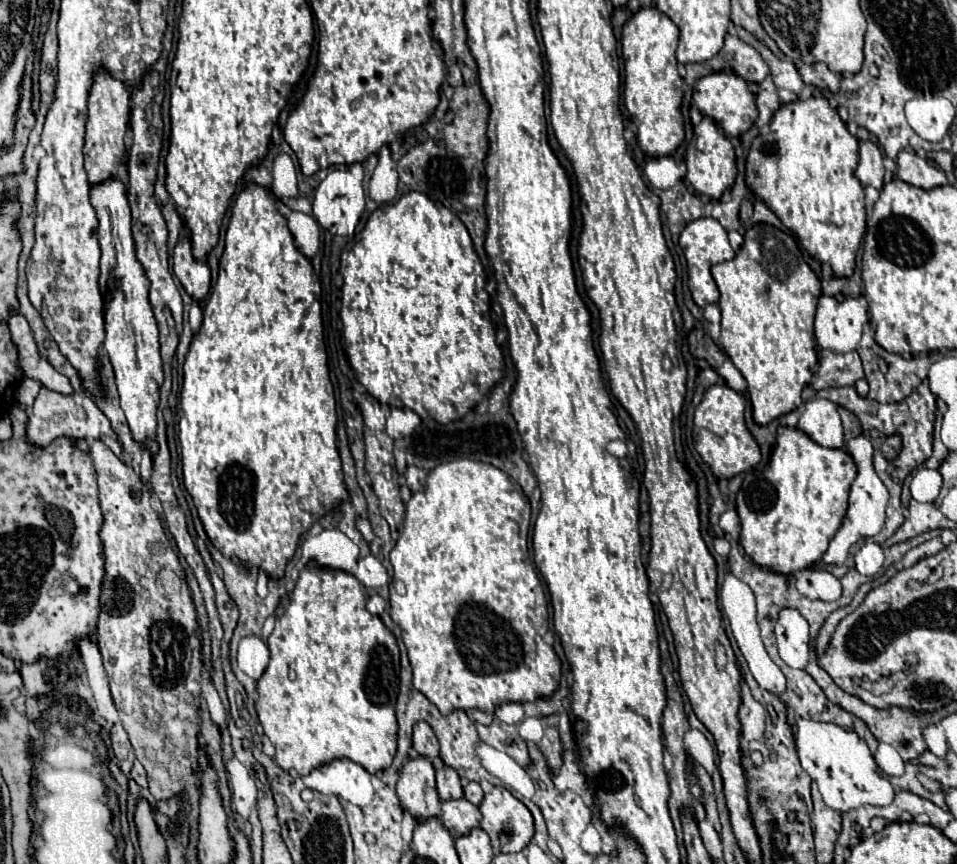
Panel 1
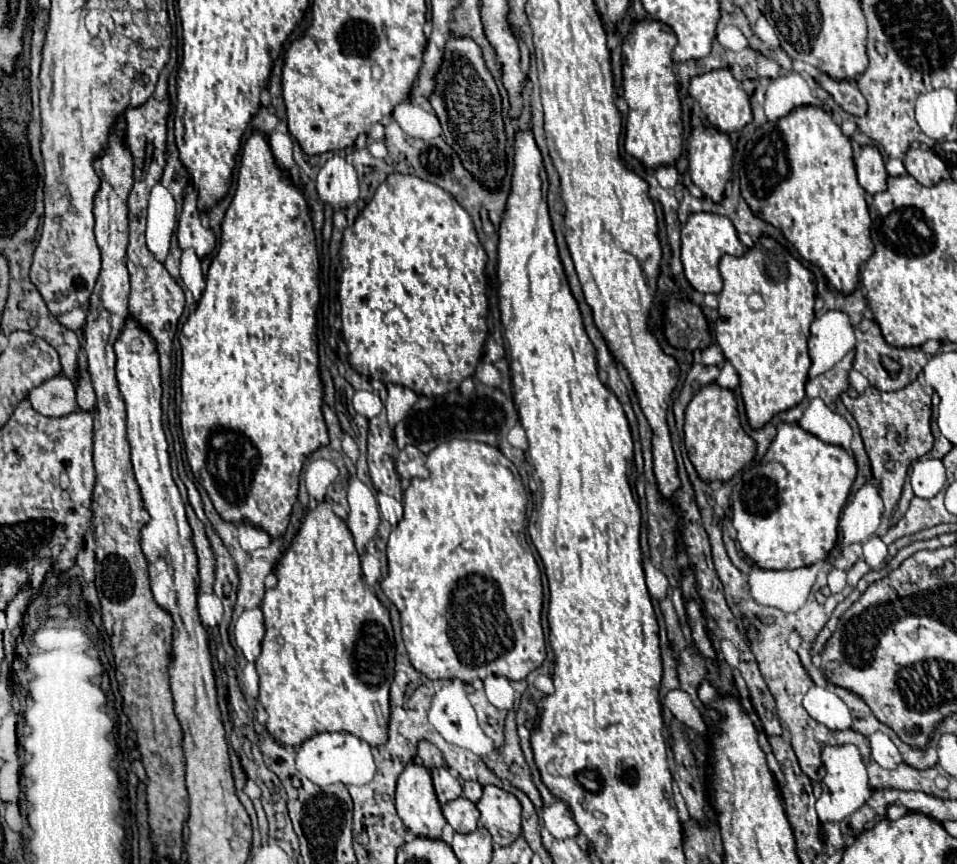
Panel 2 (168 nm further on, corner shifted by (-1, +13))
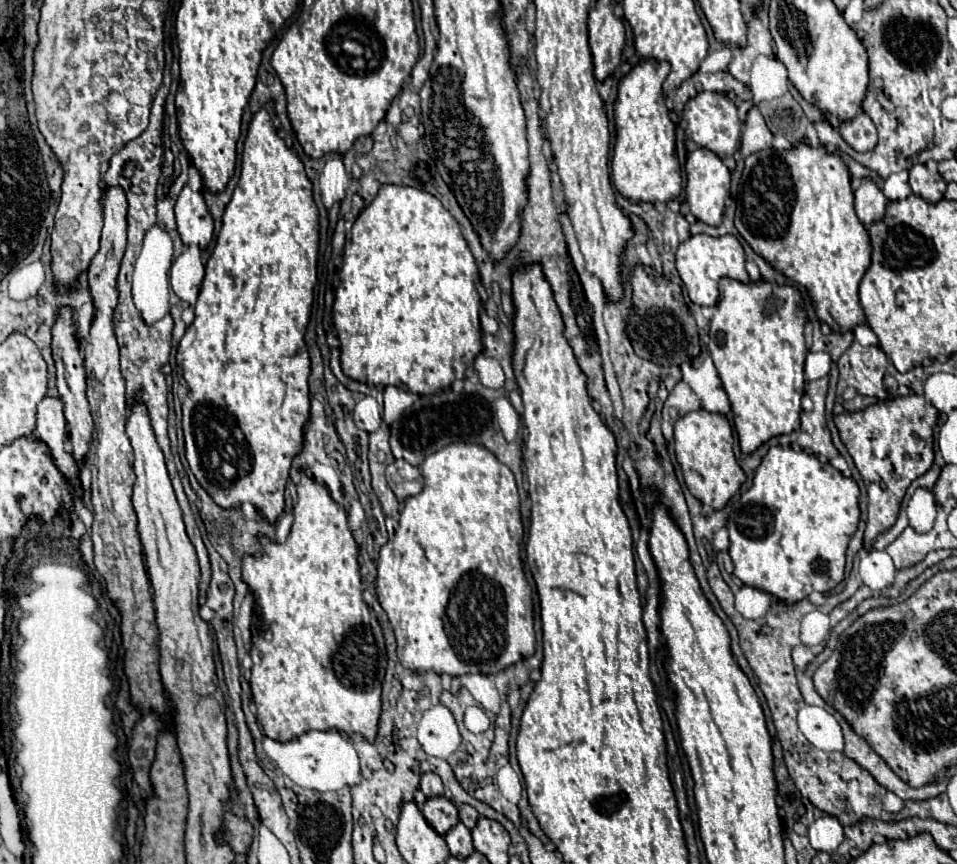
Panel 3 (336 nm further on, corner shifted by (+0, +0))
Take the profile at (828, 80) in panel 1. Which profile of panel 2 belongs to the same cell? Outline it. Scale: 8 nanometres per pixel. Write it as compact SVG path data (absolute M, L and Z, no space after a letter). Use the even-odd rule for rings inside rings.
M819 75L819 85L833 97L833 101L853 117L863 117L867 113L867 101L857 89L855 81L835 81L827 75Z

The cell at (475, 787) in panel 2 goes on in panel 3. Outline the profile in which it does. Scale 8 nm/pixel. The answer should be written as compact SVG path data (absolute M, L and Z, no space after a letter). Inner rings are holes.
M460 804L460 806L458 806L458 812L460 812L460 820L462 820L468 828L474 828L474 826L476 826L476 820L478 820L476 808L472 808L472 806L468 806L468 804Z

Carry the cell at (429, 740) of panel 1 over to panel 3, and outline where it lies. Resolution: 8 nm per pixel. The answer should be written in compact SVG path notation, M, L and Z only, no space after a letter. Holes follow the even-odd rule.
M424 772L420 776L420 790L426 794L426 796L442 796L444 794L444 784L440 780L438 774L434 772Z

